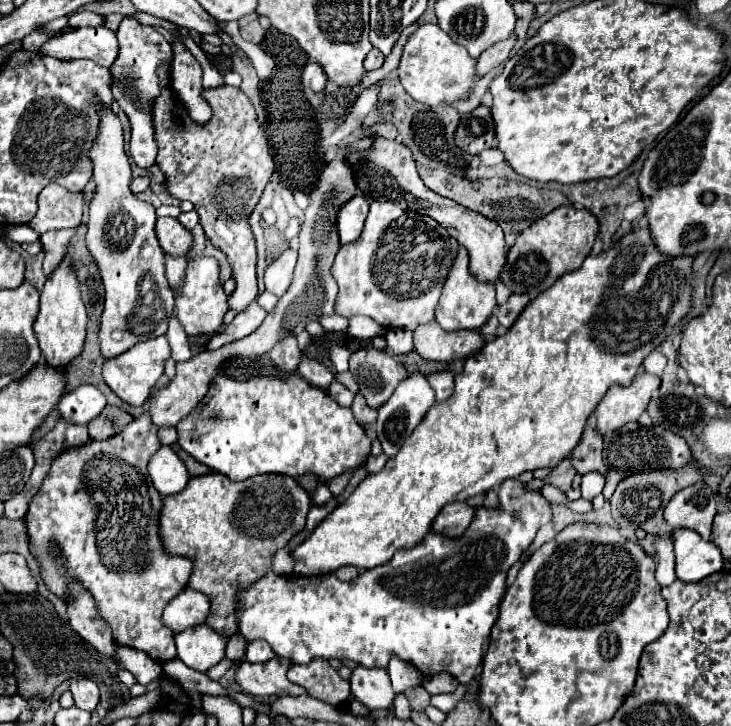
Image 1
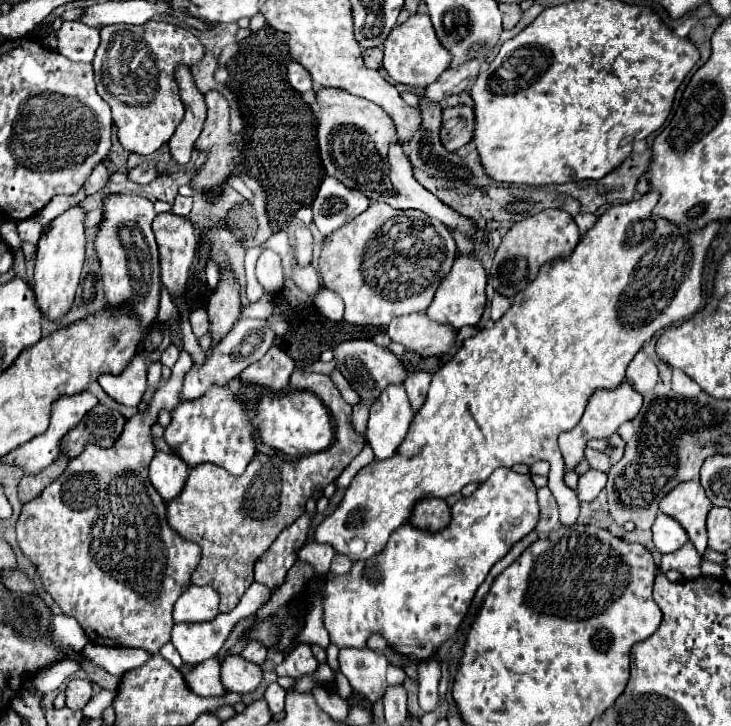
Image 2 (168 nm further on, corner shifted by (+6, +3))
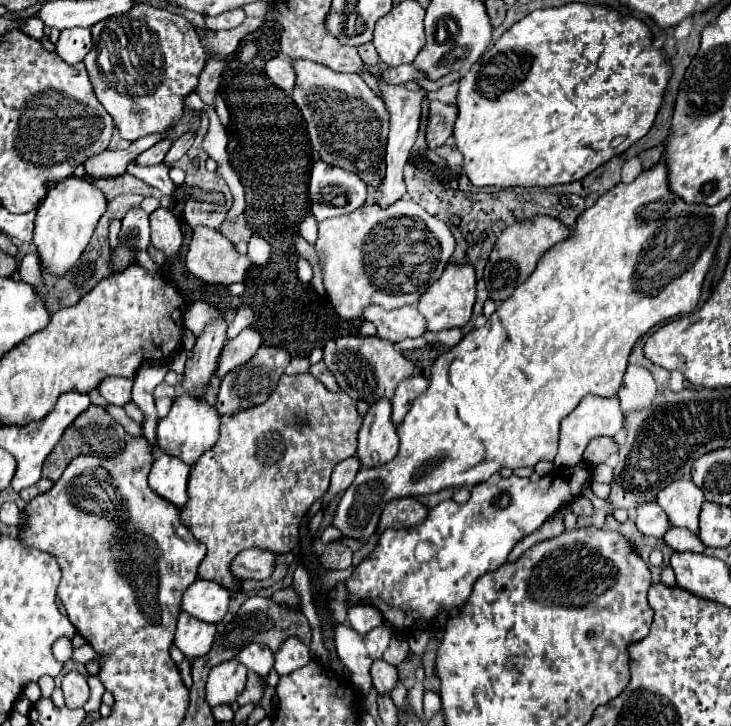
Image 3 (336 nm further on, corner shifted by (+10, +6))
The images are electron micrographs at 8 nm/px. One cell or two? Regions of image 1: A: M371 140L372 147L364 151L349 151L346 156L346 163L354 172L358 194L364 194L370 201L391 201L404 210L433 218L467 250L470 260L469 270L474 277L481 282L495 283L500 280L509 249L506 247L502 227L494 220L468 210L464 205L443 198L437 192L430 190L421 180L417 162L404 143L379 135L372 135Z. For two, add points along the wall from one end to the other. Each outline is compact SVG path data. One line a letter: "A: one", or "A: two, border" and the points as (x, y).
A: one

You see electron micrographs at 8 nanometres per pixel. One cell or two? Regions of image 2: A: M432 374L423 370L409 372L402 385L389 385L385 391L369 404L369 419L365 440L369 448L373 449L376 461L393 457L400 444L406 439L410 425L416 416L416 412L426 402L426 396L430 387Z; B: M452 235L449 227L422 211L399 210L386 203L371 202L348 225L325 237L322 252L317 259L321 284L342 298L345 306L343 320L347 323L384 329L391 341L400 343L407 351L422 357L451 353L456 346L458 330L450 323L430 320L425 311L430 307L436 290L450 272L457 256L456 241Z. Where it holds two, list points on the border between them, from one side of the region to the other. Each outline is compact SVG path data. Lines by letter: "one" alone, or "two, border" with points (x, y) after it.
A: two, border (403, 384), (409, 402), (415, 412)
B: two, border (424, 312), (410, 312), (395, 317), (384, 329)

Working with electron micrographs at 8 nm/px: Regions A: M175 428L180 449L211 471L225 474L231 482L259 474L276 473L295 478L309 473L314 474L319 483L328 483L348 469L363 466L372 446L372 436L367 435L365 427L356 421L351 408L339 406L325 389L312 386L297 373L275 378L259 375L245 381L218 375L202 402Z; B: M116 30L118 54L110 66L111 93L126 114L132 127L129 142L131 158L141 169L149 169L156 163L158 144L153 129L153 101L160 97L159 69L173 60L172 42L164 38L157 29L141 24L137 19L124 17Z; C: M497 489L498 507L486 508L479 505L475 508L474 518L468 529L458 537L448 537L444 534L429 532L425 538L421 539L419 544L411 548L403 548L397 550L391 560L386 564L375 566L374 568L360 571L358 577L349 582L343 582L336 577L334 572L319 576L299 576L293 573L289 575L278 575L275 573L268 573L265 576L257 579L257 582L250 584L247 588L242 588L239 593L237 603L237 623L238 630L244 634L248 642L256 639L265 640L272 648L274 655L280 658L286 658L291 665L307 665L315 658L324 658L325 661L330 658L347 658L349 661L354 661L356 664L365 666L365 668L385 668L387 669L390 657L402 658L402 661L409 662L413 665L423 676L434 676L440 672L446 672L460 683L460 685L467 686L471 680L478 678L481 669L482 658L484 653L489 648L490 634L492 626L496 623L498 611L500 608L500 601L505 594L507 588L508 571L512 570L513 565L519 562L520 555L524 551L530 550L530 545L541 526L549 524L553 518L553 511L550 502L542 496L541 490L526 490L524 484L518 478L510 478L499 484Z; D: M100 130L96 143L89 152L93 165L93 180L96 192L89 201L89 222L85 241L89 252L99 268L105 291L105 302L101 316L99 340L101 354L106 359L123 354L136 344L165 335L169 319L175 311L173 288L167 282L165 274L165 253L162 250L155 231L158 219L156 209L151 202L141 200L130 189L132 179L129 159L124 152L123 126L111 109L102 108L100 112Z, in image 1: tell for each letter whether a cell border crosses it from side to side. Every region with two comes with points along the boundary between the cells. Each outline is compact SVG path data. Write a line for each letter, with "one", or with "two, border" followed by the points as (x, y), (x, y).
A: one
B: one
C: one
D: one

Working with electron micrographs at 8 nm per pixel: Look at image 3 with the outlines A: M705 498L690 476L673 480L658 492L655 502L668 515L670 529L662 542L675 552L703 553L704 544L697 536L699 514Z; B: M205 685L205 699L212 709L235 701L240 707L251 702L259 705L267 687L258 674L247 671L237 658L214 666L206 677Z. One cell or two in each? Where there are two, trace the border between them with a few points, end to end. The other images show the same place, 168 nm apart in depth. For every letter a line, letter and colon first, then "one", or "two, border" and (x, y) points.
A: two, border (670, 525), (681, 526), (696, 533)
B: two, border (247, 671), (246, 684), (237, 696), (237, 700)

